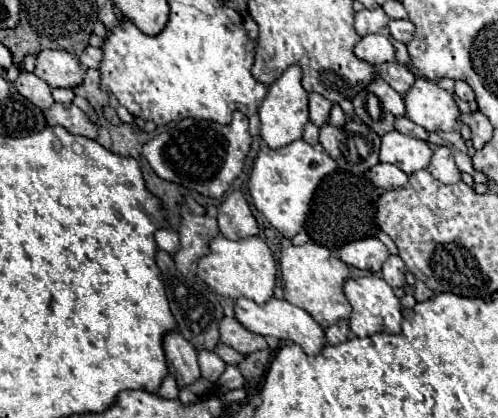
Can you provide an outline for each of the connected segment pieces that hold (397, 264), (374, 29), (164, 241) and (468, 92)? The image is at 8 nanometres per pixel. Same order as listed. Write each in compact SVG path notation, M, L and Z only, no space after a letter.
M392 255L384 267L382 267L382 279L390 285L390 287L402 287L406 283L406 267L404 267L404 261L396 255Z
M376 7L376 9L362 9L356 13L356 33L360 37L364 35L370 35L370 33L380 33L386 25L388 25L390 17L384 13L382 7Z
M160 229L156 233L156 243L162 251L174 255L180 249L180 241L178 241L178 233L174 233L172 229Z
M456 81L456 87L454 87L454 93L460 97L460 99L464 99L464 101L468 101L470 105L474 105L474 91L470 89L470 85L466 83L466 81Z

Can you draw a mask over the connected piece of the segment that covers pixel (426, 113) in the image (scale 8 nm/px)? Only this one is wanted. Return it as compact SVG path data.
M416 79L414 87L404 97L406 117L422 125L426 131L454 131L460 109L454 93L440 89L436 81Z

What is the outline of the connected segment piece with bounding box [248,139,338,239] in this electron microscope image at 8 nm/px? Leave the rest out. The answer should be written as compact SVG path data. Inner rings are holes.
M298 139L280 149L270 149L268 145L262 143L250 175L248 189L256 209L270 221L270 225L274 225L286 239L292 239L304 227L310 201L314 197L318 183L328 173L336 171L336 167L338 167L336 161L324 151L320 143L310 145Z

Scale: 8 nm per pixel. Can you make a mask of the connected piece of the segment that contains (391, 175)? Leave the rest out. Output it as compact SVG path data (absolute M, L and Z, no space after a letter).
M378 163L372 169L372 173L374 173L372 183L380 189L402 189L408 185L408 175L402 169L398 169L396 165Z

